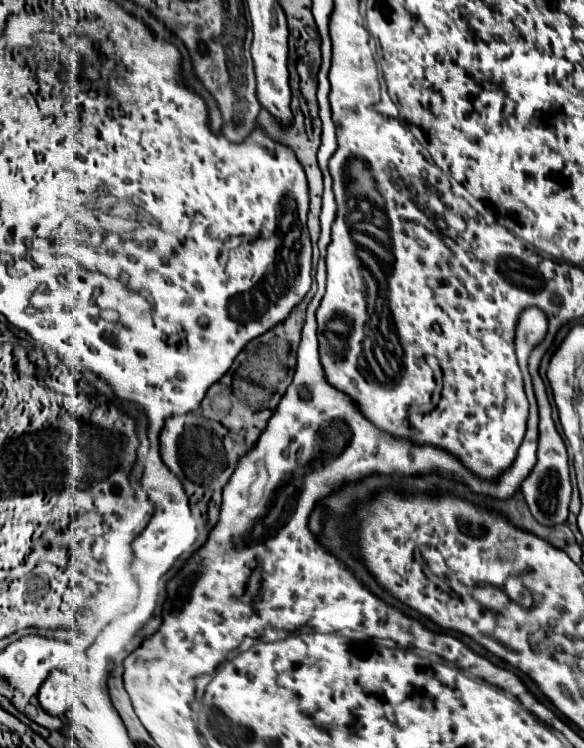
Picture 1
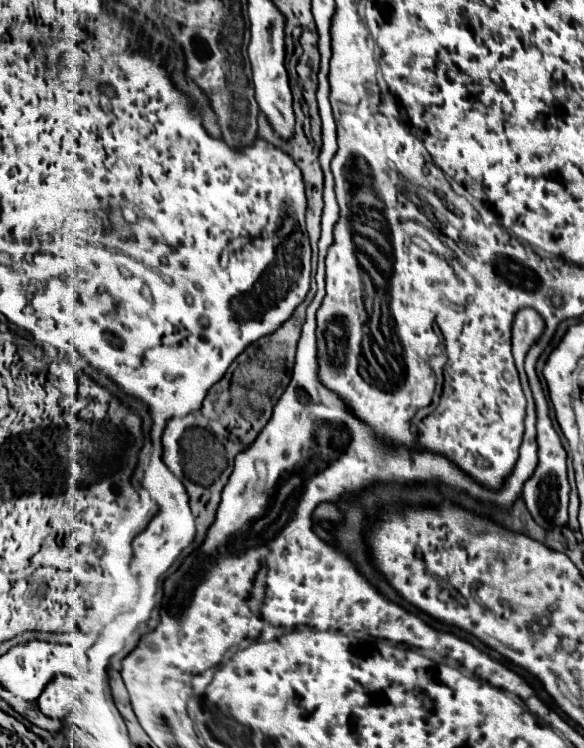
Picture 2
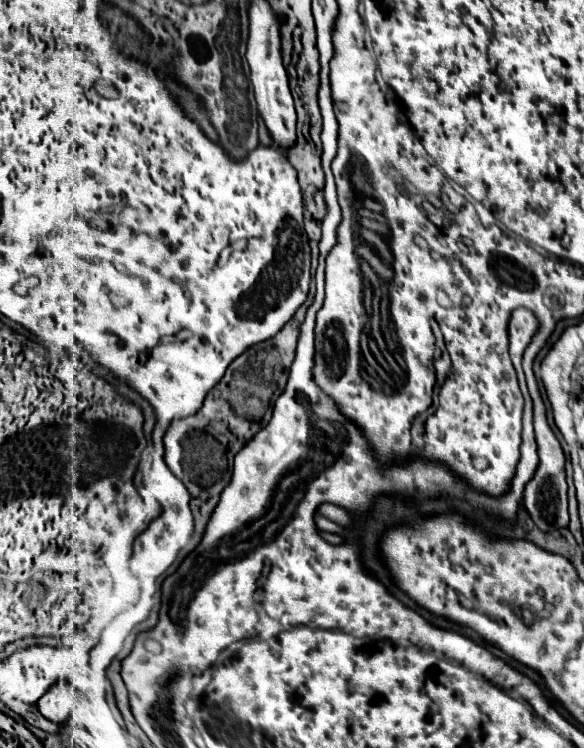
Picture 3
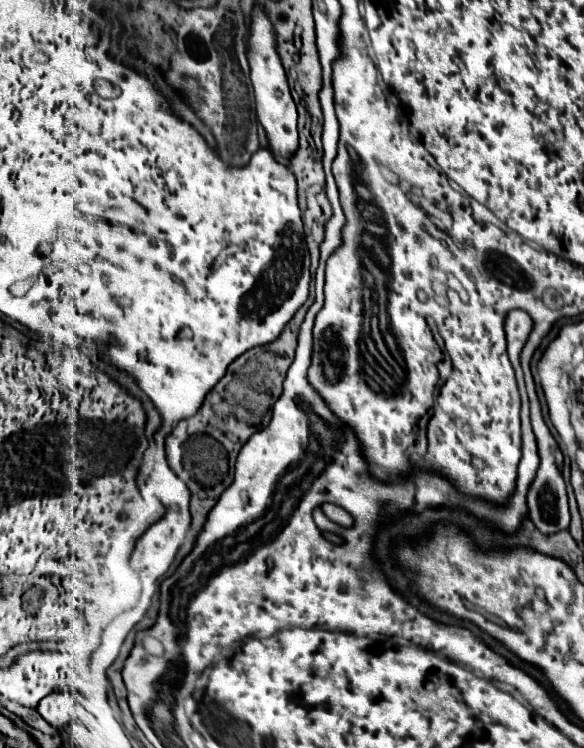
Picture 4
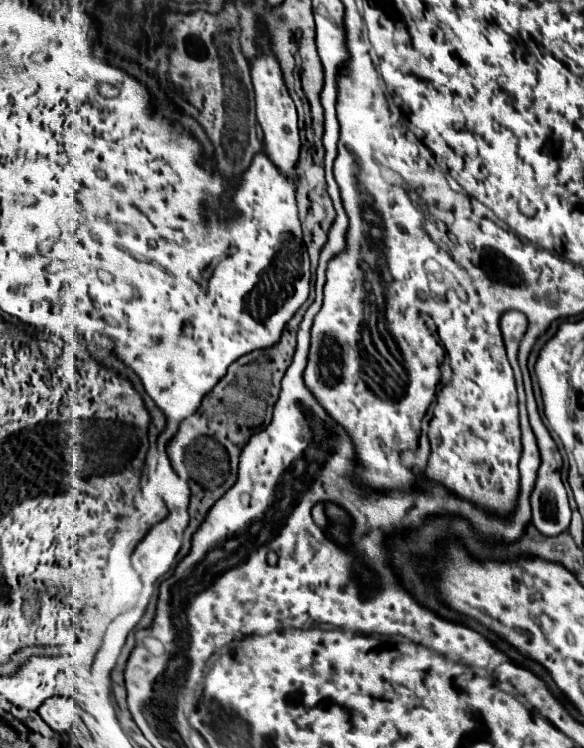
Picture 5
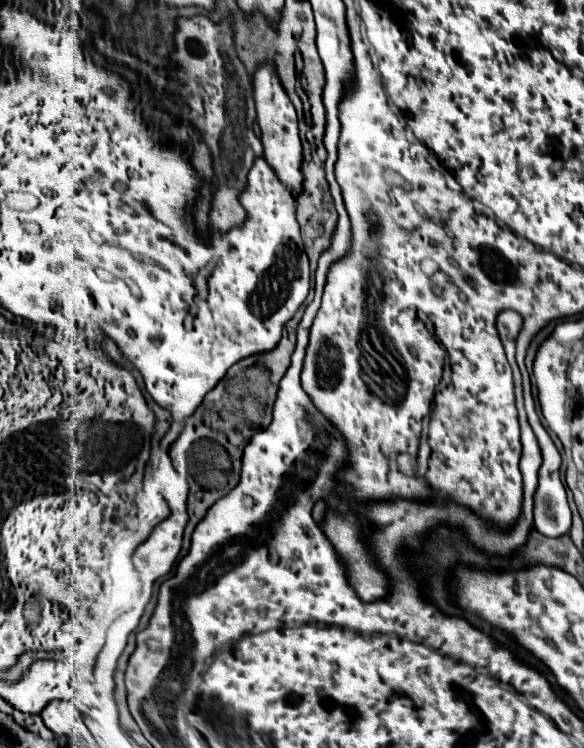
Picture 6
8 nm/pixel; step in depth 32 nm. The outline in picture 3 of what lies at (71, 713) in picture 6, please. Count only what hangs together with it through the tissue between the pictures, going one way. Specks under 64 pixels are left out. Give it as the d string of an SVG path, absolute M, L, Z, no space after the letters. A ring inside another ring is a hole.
M64 680L56 684L56 688L48 688L48 692L38 700L40 714L60 724L68 720L72 706L74 706L74 700L70 694L70 684Z

